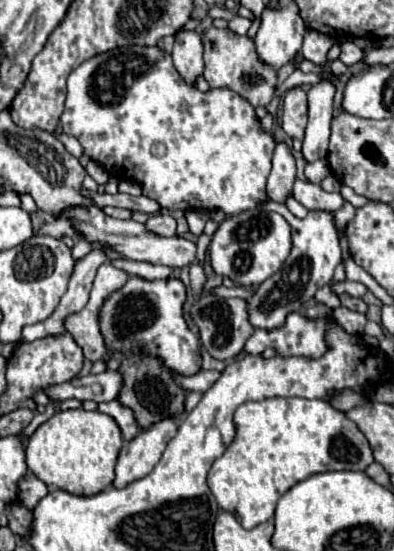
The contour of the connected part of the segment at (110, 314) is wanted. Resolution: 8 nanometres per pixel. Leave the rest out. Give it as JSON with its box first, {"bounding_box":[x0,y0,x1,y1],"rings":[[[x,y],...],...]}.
{"bounding_box":[100,276,202,376],"rings":[[[138,276],[128,278],[128,282],[116,290],[102,306],[100,328],[110,350],[138,350],[146,348],[152,354],[164,358],[164,362],[180,376],[194,376],[202,370],[202,356],[198,338],[188,330],[182,306],[186,300],[186,288],[176,278],[166,280],[144,280]]]}

